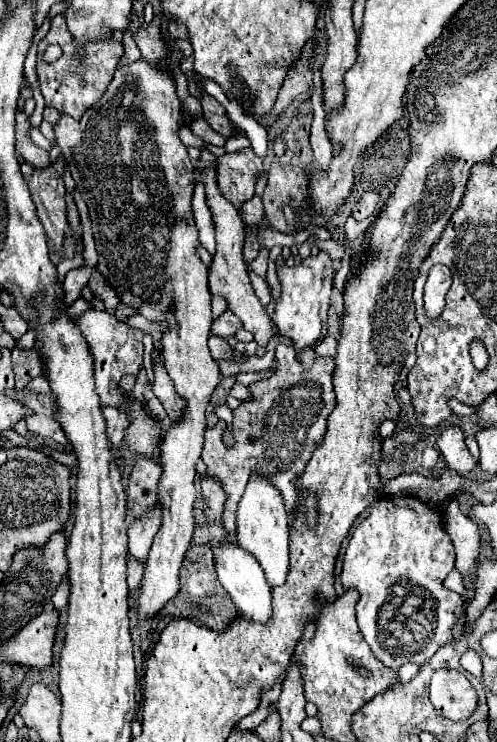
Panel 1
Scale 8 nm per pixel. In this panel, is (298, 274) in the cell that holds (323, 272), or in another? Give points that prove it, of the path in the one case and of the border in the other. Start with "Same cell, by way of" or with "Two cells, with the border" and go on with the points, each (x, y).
Same cell, by way of (321, 273), (315, 287)

